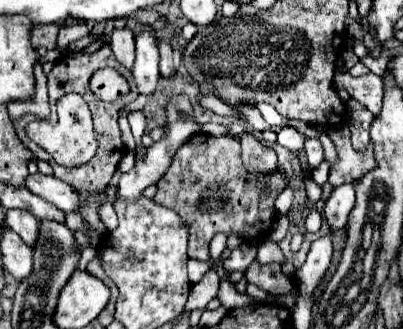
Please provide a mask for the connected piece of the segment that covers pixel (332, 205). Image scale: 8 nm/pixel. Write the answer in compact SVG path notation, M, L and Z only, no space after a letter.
M343 184L339 188L335 188L329 196L329 200L325 202L325 210L323 216L329 224L331 230L343 228L347 224L347 216L351 212L351 208L355 206L355 188L353 184Z

